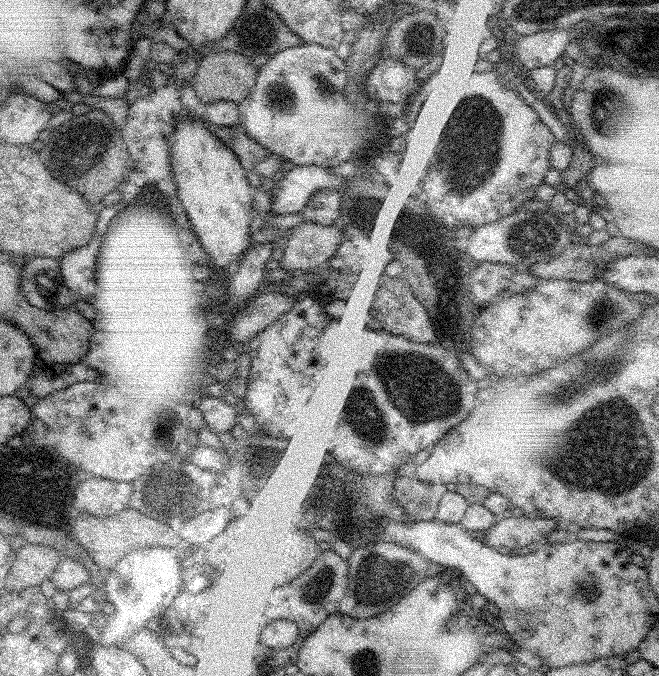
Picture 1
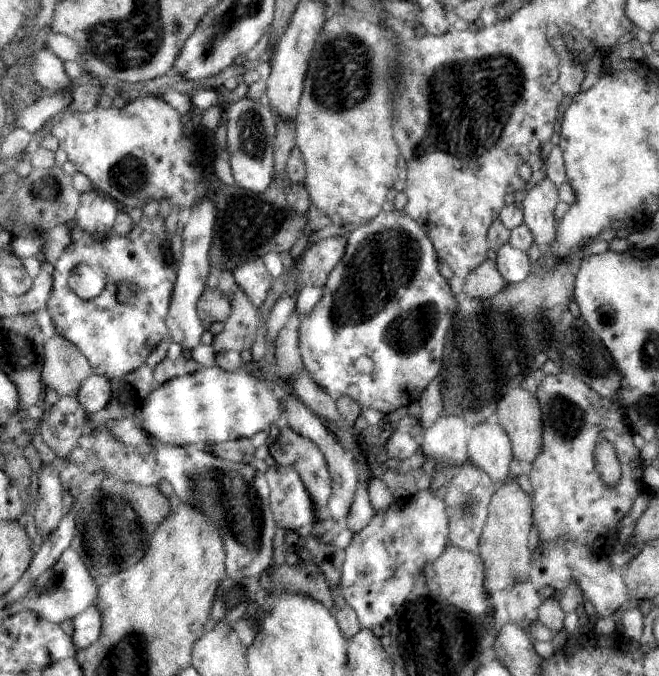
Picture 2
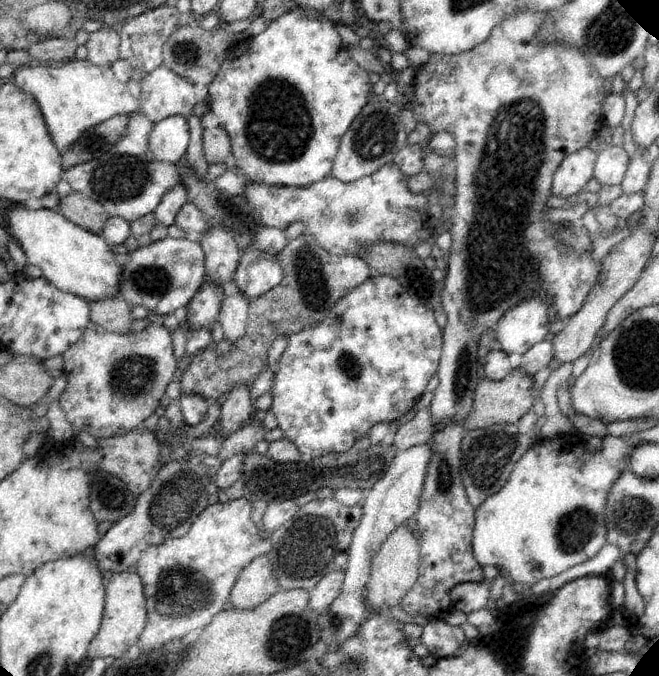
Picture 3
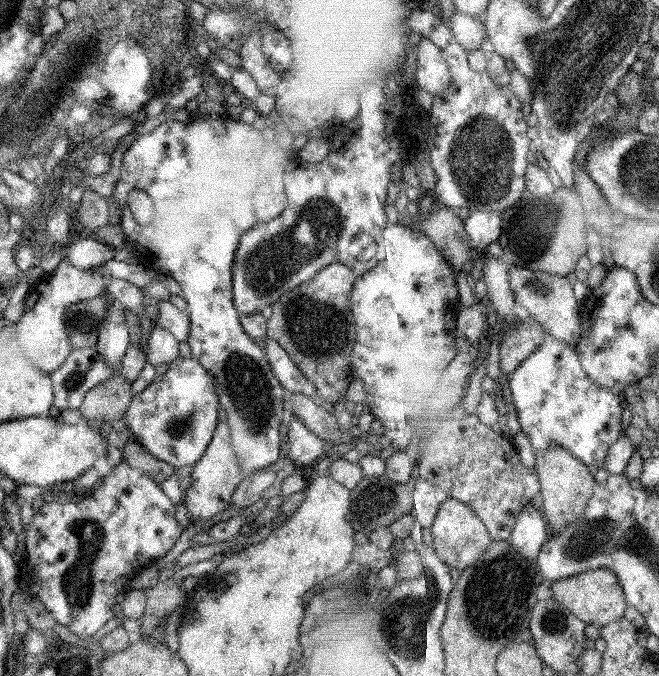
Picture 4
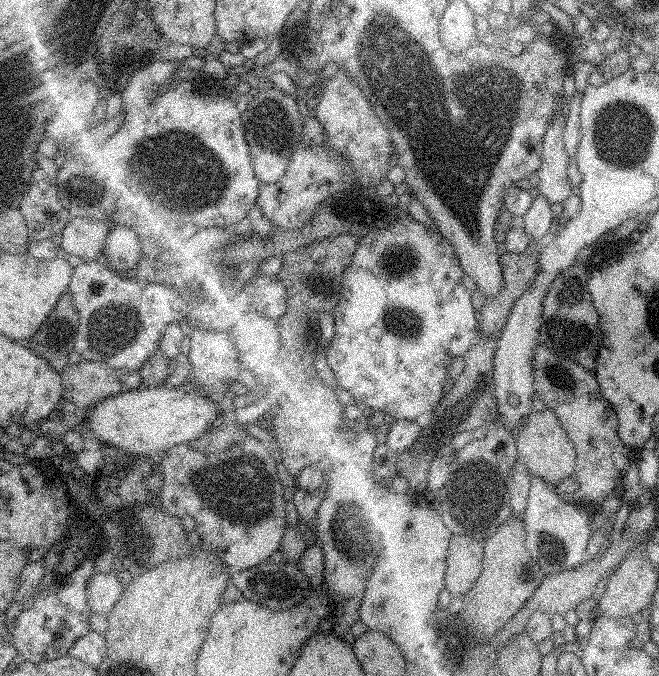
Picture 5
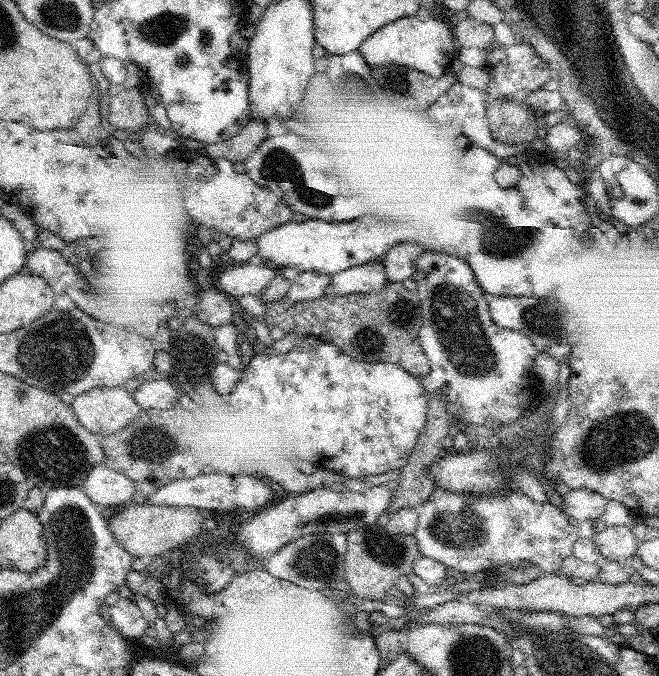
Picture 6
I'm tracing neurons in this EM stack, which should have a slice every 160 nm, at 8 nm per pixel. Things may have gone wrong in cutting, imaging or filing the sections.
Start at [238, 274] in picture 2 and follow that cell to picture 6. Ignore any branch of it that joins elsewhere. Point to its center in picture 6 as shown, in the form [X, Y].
[369, 280]

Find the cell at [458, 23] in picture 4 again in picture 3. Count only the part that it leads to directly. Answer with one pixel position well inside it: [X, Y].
[612, 162]

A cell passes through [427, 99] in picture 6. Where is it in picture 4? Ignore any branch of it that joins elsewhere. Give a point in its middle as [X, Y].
[84, 320]

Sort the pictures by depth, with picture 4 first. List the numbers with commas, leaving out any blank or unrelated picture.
4, 6, 3, 5, 1, 2

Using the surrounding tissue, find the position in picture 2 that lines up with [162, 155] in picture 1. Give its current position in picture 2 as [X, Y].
[135, 455]

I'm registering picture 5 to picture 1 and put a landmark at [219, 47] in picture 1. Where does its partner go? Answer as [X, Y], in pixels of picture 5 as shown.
[55, 379]

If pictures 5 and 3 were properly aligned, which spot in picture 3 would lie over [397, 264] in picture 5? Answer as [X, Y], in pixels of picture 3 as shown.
[387, 315]

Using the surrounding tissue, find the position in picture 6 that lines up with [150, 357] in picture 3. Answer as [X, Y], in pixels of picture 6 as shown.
[253, 215]

